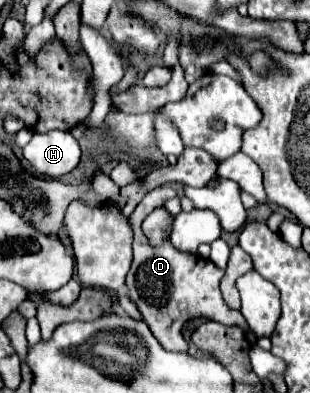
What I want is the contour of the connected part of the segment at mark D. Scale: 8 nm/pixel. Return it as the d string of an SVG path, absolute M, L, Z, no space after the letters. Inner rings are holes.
M170 185L152 189L130 215L130 225L134 231L134 261L126 275L126 287L130 291L130 301L138 307L138 311L142 313L154 337L162 341L162 347L168 351L182 351L182 353L188 351L188 345L182 337L182 327L186 321L202 317L202 315L216 315L216 321L222 325L242 327L250 343L256 343L256 335L250 331L250 327L246 327L242 313L230 309L222 299L222 293L220 293L220 279L224 275L222 269L218 269L212 261L202 259L200 255L178 251L170 243L170 239L162 241L162 245L150 245L146 235L142 233L140 225L144 217L148 217L150 211L154 209L164 207L164 203L174 197L178 195Z

